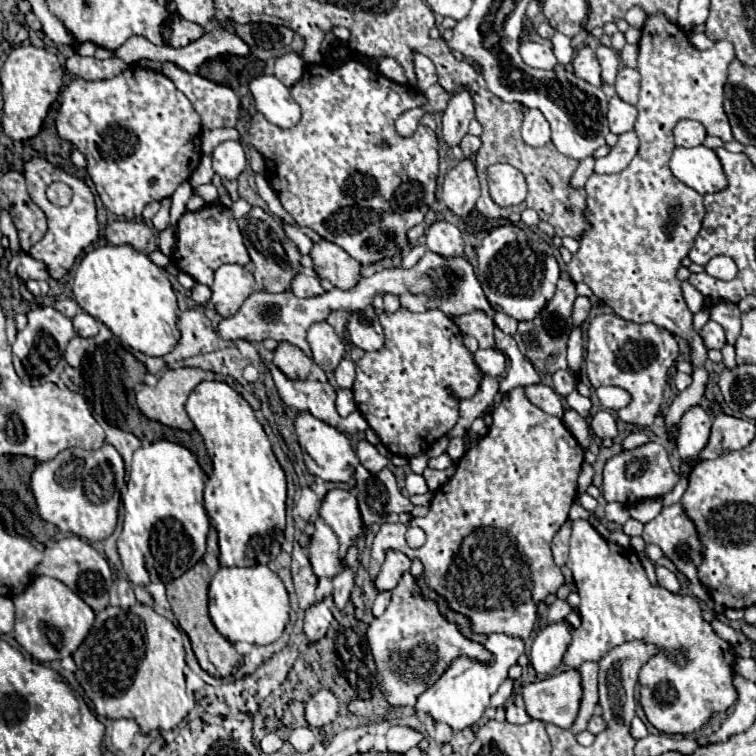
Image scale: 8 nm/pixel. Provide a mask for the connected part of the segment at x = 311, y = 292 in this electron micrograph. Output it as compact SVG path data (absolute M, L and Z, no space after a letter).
M305 274L295 276L295 284L291 284L291 290L299 298L311 298L311 296L321 296L323 294L319 278L305 276Z

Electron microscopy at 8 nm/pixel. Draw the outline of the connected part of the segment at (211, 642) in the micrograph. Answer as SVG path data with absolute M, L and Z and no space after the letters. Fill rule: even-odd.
M211 528L207 536L207 548L203 558L189 568L183 576L179 576L179 580L173 580L171 584L167 584L167 598L171 602L171 610L179 622L179 626L187 632L193 652L201 664L201 668L211 674L211 676L229 676L233 674L241 664L243 664L243 656L235 650L235 646L223 638L217 628L213 626L211 618L209 618L209 610L207 610L207 592L209 592L209 582L216 574L219 568L219 546L218 535L215 528ZM209 568L209 572L207 572Z

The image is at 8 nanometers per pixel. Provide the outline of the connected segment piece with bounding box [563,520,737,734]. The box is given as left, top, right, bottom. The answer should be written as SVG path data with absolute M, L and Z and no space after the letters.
M587 520L573 522L569 546L567 566L573 572L581 598L581 626L573 632L573 642L563 656L567 666L579 668L585 660L597 662L612 648L629 640L653 642L665 650L691 650L691 662L685 668L673 666L659 654L639 672L639 702L647 720L665 734L699 732L713 714L725 712L737 702L737 688L733 684L735 650L725 640L721 644L721 638L713 632L711 624L701 618L701 606L695 596L673 594L661 586L653 588L637 554L633 550L623 550L617 544L613 554L609 542Z

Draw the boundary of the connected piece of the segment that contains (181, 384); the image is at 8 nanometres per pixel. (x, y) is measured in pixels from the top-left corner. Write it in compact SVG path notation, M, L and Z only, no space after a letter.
M177 368L177 370L165 370L155 386L141 384L137 388L137 406L149 420L155 420L165 426L179 428L179 430L193 430L193 422L189 420L189 416L185 416L185 400L201 380L221 380L221 382L227 382L237 392L243 392L243 386L231 376L221 376L209 370L201 370L201 368Z

